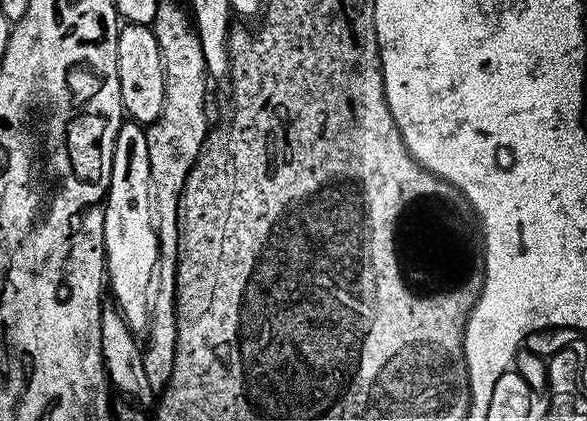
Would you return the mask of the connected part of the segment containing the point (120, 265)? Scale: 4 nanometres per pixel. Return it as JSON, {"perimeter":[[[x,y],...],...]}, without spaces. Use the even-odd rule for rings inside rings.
{"perimeter":[[[124,120],[117,131],[111,160],[111,178],[103,207],[103,252],[105,254],[105,281],[109,293],[115,296],[114,304],[122,313],[132,331],[143,331],[149,320],[147,315],[147,288],[155,270],[159,254],[159,236],[155,234],[153,220],[153,194],[151,191],[151,168],[149,167],[149,143],[146,128],[140,122]]]}

